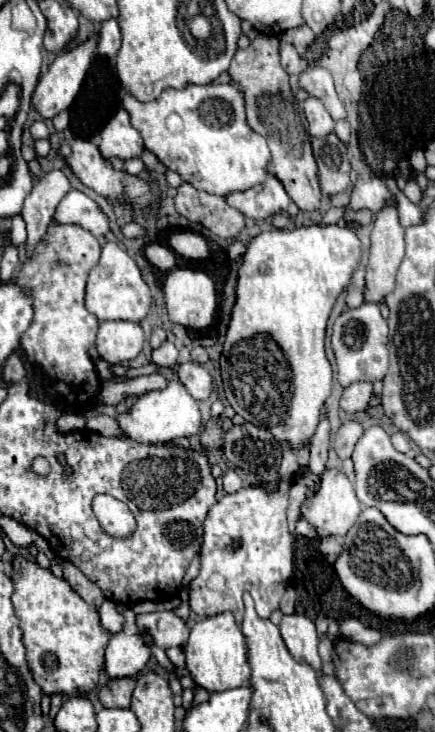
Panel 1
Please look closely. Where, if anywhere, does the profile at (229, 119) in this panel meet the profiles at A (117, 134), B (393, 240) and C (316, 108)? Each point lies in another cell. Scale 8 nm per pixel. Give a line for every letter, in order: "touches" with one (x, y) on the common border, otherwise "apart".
A: touches (134, 126)
B: apart
C: apart

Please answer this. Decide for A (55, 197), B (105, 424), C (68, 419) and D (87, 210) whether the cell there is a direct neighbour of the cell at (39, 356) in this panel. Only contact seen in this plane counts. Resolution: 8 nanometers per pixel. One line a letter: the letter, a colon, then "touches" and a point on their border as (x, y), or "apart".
A: touches (40, 238)
B: apart
C: apart
D: touches (79, 226)

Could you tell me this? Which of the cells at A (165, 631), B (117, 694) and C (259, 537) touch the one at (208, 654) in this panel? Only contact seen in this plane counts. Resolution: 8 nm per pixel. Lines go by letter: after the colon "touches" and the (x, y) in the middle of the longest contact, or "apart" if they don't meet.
A: touches (188, 637)
B: apart
C: touches (223, 612)

